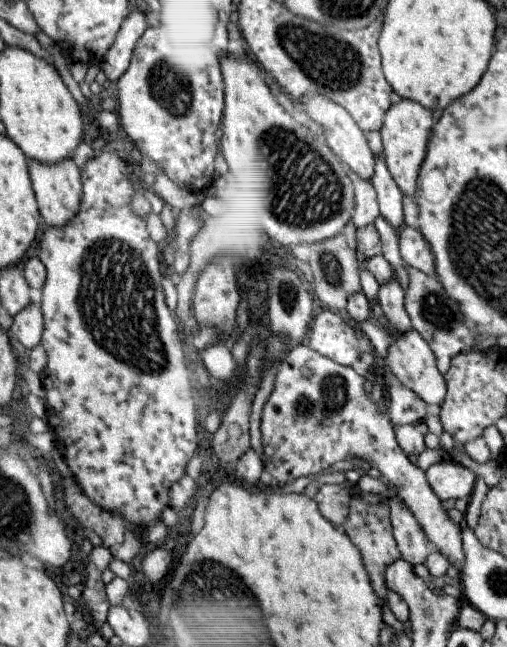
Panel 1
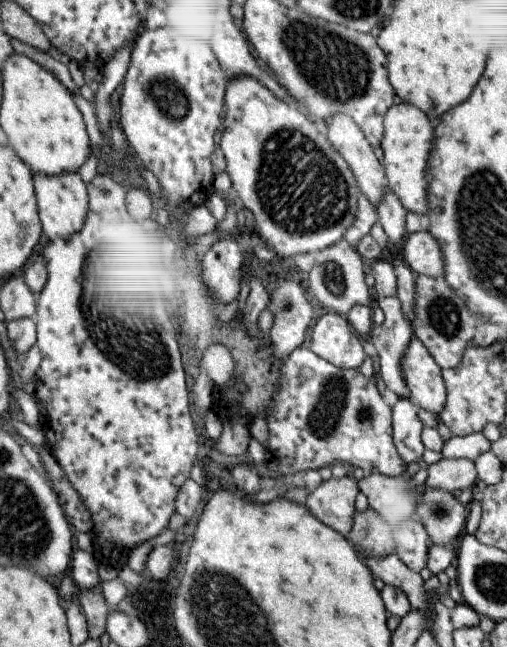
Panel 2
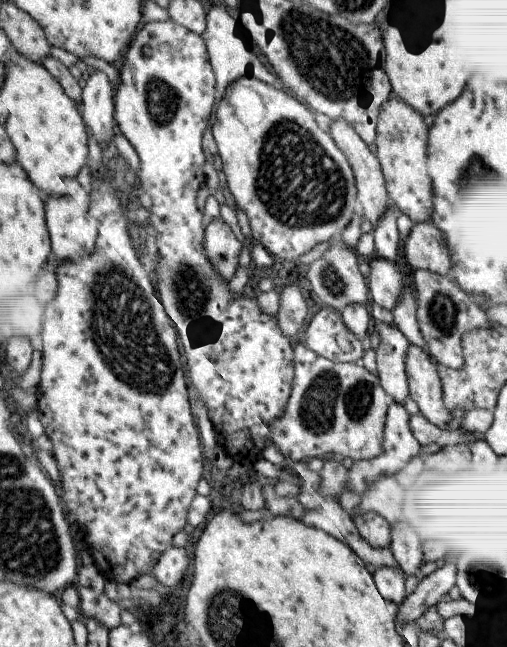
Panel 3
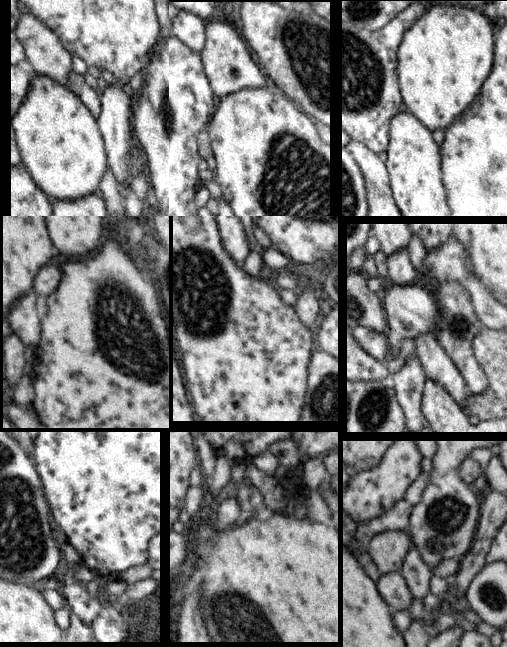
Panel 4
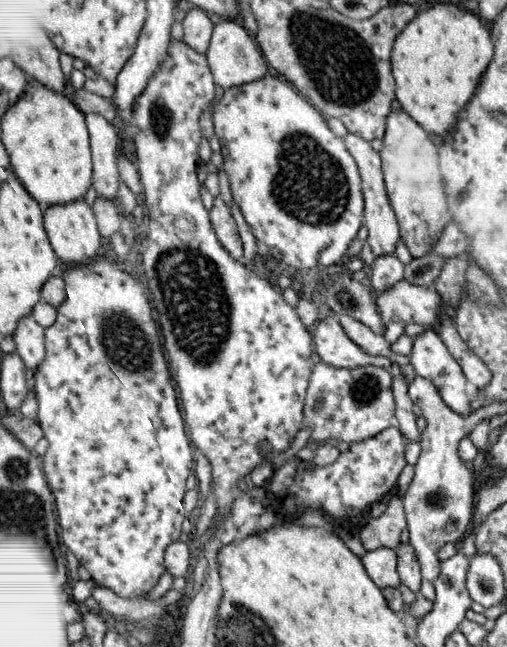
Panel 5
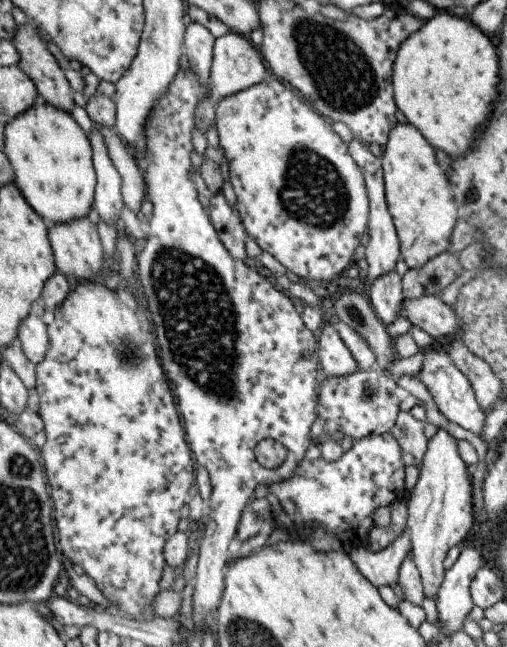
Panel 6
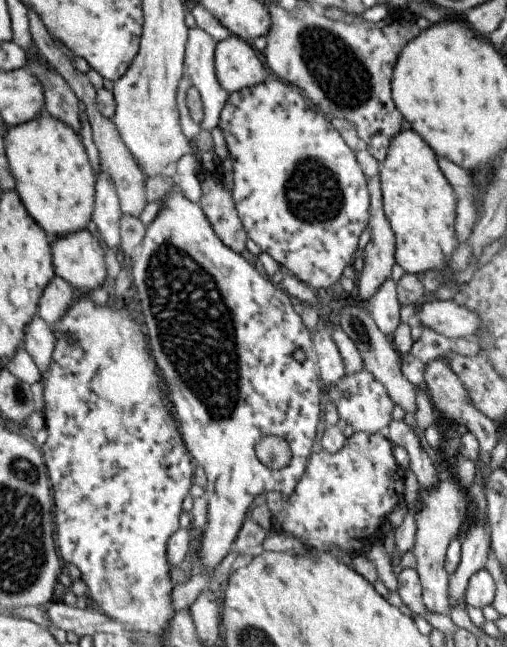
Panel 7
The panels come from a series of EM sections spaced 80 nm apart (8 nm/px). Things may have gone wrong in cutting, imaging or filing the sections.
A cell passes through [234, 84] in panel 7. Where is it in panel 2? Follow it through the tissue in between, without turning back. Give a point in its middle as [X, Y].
[229, 46]

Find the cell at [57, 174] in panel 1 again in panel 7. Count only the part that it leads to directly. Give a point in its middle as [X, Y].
[80, 259]

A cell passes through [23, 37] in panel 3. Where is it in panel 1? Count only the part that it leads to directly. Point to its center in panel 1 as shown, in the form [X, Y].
[12, 8]

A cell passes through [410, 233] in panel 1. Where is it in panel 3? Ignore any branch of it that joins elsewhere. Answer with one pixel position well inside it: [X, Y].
[424, 248]

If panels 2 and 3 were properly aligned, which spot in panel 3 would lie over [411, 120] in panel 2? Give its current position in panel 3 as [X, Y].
[405, 112]

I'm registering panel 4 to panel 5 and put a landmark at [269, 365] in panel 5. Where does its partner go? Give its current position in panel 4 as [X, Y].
[275, 361]

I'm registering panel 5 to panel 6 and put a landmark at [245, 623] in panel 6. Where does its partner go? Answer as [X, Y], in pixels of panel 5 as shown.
[242, 617]

